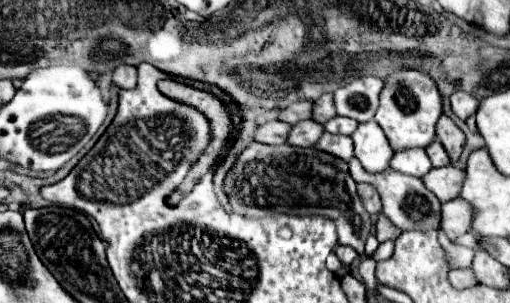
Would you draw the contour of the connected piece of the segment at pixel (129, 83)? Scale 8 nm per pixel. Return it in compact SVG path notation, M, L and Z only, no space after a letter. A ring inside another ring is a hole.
M120 65L114 69L114 85L120 89L134 89L136 87L136 67Z

